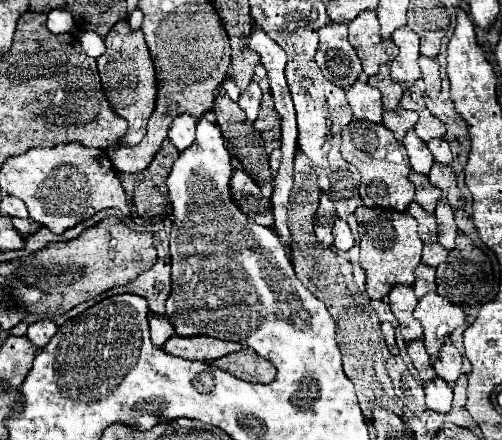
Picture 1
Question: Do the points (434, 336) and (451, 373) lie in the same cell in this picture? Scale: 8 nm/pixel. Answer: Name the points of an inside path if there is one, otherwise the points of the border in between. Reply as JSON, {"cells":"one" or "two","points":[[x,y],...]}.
{"cells":"two","points":[[432,359],[435,359],[439,355],[441,348],[447,342],[449,342]]}

